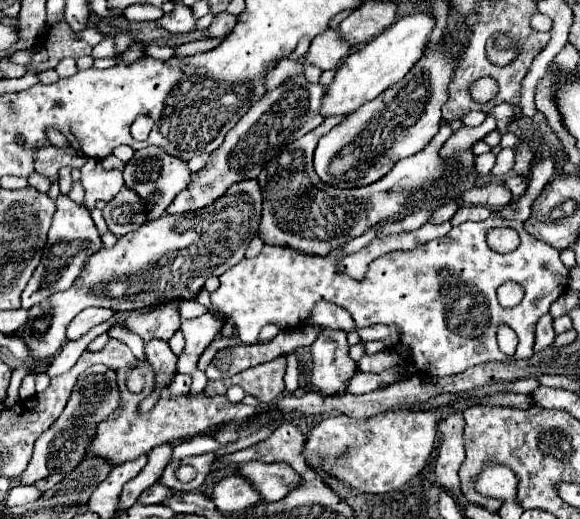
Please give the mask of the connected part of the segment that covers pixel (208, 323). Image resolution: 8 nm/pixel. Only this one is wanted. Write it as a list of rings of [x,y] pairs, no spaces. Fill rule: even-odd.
[[[205,313],[197,319],[181,319],[179,329],[185,335],[185,349],[179,355],[179,363],[177,363],[179,373],[193,373],[197,369],[199,357],[213,341],[219,327],[221,327],[221,319],[213,317],[211,313]]]

